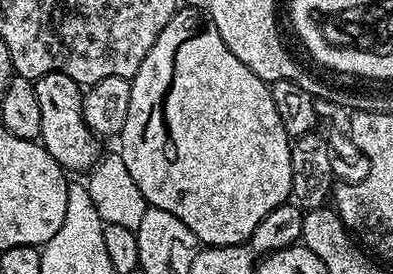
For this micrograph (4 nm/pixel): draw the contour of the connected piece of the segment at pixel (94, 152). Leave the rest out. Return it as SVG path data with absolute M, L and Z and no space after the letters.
M59 71L48 73L34 80L36 101L40 101L40 142L46 152L67 172L89 172L100 158L99 136L82 116L83 88L72 77Z

